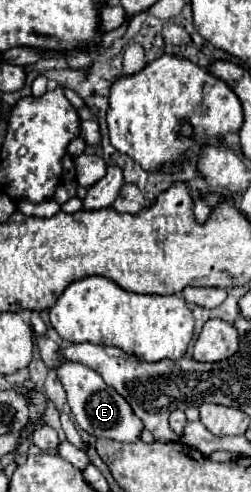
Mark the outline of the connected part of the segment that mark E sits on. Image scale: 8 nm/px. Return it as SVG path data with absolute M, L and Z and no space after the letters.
M62 362L52 370L56 370L56 376L66 390L68 406L84 432L94 434L96 438L112 438L118 442L136 442L140 438L144 428L142 420L130 410L130 404L102 380L98 372L78 362Z

